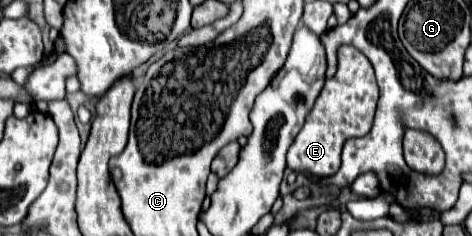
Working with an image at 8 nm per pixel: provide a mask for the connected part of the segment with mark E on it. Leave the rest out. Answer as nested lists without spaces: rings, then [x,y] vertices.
[[[342,46],[338,72],[330,80],[326,80],[312,112],[306,118],[304,128],[296,136],[292,148],[288,150],[288,168],[302,174],[306,172],[314,178],[335,174],[340,168],[342,144],[348,138],[366,136],[372,130],[376,102],[378,102],[378,86],[376,86],[372,64],[356,48]]]

